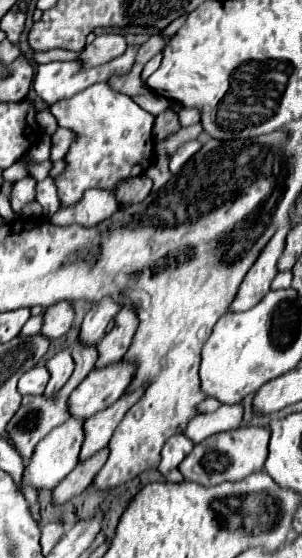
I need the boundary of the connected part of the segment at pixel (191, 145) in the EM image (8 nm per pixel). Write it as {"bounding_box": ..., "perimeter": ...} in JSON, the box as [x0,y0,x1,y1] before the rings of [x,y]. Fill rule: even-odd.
{"bounding_box":[170,140,200,174],"perimeter":[[[194,140],[194,142],[186,142],[184,146],[180,146],[174,154],[172,154],[172,158],[170,158],[170,172],[172,174],[176,174],[182,166],[184,166],[184,162],[192,156],[192,154],[196,154],[198,150],[200,150],[200,142],[198,140]]]}

